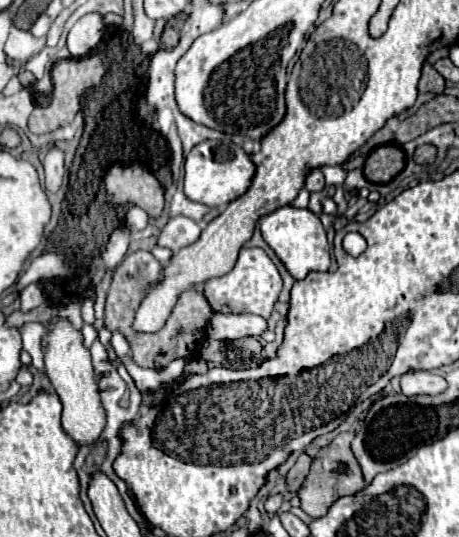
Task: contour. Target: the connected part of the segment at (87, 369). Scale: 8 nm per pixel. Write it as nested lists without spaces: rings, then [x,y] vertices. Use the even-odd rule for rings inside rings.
[[[53,320],[53,326],[47,330],[47,346],[45,346],[45,372],[57,392],[63,412],[61,412],[61,426],[69,438],[73,438],[79,446],[93,444],[103,428],[105,428],[105,410],[99,396],[97,378],[93,372],[93,365],[89,350],[83,348],[81,336],[77,330],[69,326],[65,320]]]

